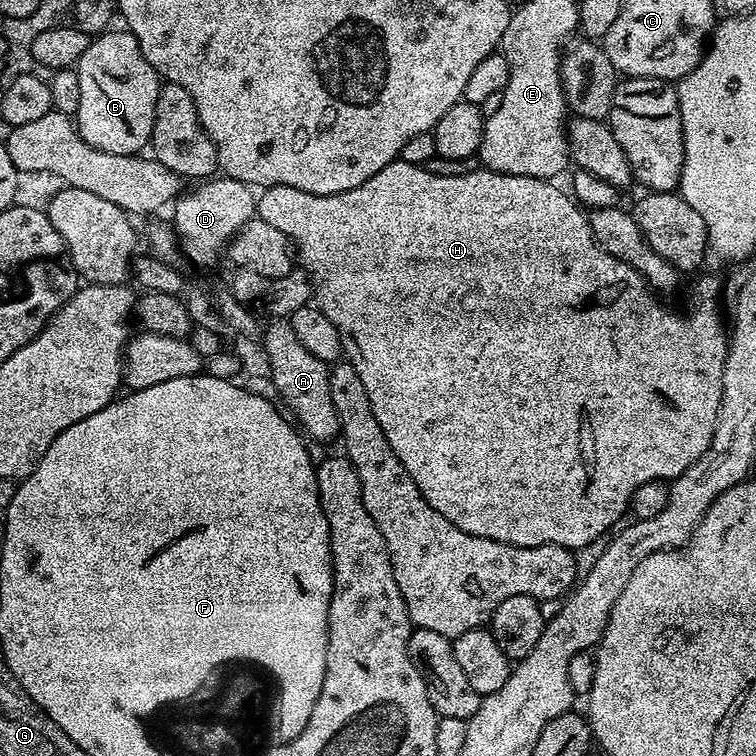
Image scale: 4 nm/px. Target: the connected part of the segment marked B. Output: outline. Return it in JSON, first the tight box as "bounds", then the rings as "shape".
{"bounds":[74,30,162,156],"shape":[[[107,30],[89,39],[86,54],[82,54],[75,70],[82,98],[74,123],[80,137],[106,154],[135,156],[143,153],[152,143],[154,118],[162,77],[146,62],[138,46],[138,38],[127,30]]]}

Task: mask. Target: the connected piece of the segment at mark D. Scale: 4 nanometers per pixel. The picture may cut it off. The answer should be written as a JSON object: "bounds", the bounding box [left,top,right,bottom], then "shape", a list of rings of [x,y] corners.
{"bounds":[170,175,258,264],"shape":[[[221,175],[220,180],[216,179],[205,179],[192,186],[189,192],[187,189],[171,209],[173,212],[170,224],[176,233],[181,253],[187,259],[189,256],[196,264],[214,263],[222,256],[222,249],[236,232],[242,230],[242,226],[246,226],[246,222],[256,216],[258,196],[249,185],[225,175]]]}

